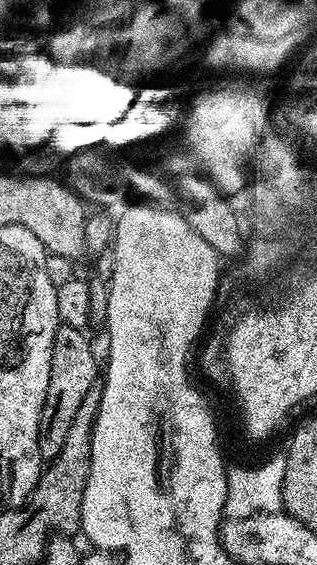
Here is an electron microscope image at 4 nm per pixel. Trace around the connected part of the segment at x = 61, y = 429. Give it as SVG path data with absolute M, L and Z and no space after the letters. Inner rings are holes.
M60 324L53 339L53 359L49 371L49 391L45 395L45 407L41 407L41 423L37 443L41 447L44 462L49 463L65 447L65 439L77 410L81 408L81 399L96 388L101 377L101 365L95 362L95 353L91 350L88 334L81 329L74 329Z

